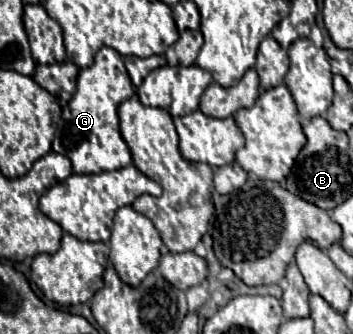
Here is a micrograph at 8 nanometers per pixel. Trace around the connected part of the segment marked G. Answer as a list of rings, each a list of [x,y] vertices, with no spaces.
[[[103,46],[89,68],[83,68],[77,78],[77,90],[69,104],[61,112],[61,120],[55,128],[53,150],[67,156],[73,164],[73,172],[99,174],[105,170],[117,170],[131,164],[131,152],[121,136],[117,106],[135,94],[129,74],[117,50]]]

